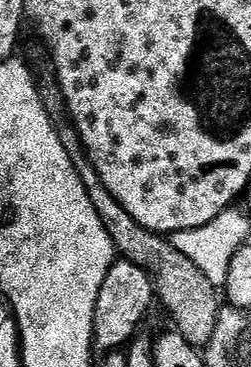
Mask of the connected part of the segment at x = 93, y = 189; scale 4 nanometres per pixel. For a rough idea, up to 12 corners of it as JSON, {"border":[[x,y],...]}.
{"border":[[53,71],[38,93],[119,257],[150,275],[188,343],[216,330],[220,292],[102,184]]}

